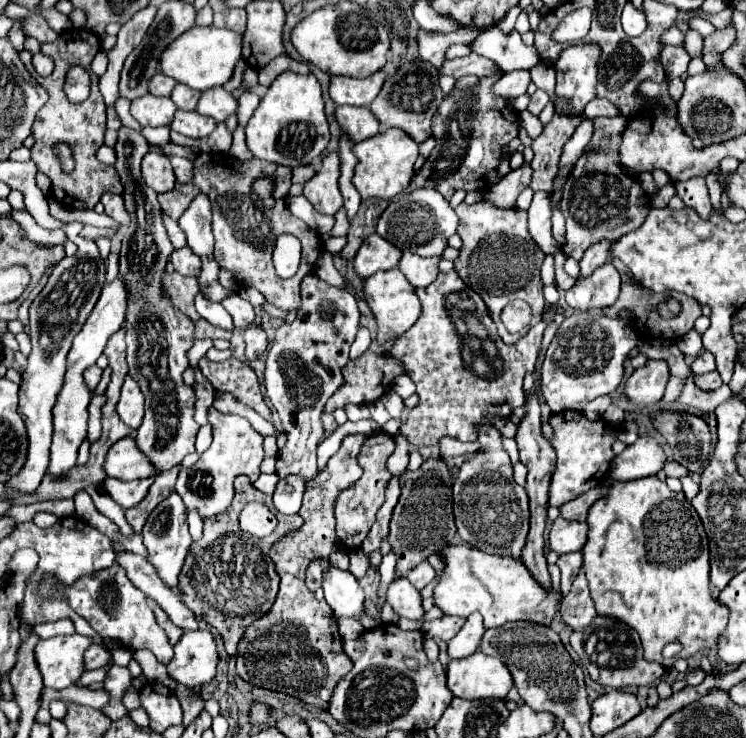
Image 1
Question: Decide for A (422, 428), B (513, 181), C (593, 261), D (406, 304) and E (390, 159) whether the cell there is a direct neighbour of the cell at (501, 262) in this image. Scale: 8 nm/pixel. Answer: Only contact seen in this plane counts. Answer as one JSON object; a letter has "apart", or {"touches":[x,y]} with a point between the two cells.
{"A":{"touches":[488,310]},"B":{"touches":[497,205]},"C":"apart","D":"apart","E":"apart"}

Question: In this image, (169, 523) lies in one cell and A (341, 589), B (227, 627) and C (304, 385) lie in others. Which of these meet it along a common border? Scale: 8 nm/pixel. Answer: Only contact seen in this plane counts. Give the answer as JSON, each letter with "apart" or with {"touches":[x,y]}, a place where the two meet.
{"A":"apart","B":{"touches":[182,568]},"C":"apart"}

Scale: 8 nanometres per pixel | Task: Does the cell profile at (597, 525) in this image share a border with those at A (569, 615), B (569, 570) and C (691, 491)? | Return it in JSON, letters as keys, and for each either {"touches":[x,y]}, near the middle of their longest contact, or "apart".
{"A":{"touches":[589,592]},"B":{"touches":[582,560]},"C":{"touches":[685,497]}}

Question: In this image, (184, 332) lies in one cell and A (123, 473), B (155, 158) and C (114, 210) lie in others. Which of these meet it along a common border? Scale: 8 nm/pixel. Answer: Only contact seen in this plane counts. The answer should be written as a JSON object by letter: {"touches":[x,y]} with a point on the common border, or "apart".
{"A":{"touches":[145,453]},"B":{"touches":[142,174]},"C":{"touches":[126,210]}}

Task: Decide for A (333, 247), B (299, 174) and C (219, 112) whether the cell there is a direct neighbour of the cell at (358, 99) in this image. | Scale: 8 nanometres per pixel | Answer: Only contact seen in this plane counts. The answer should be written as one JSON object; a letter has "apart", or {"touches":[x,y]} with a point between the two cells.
{"A":"apart","B":"apart","C":"apart"}

